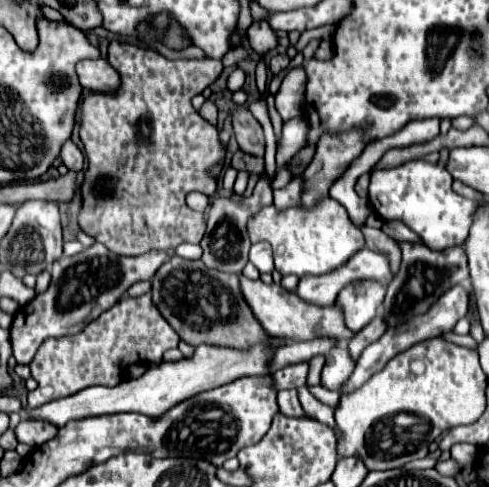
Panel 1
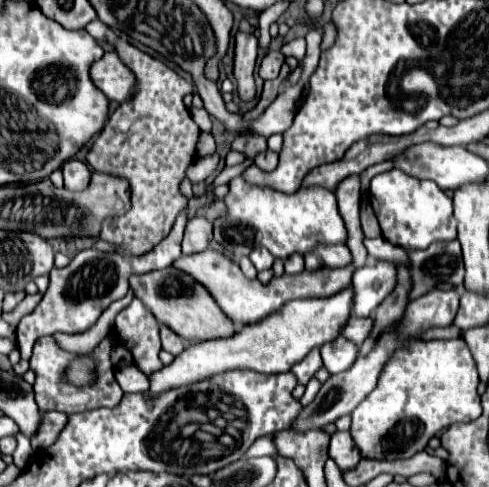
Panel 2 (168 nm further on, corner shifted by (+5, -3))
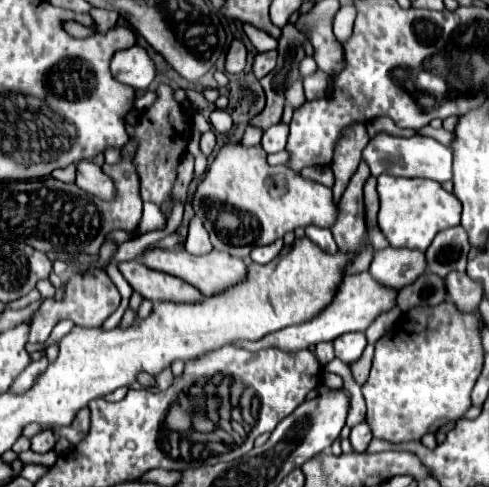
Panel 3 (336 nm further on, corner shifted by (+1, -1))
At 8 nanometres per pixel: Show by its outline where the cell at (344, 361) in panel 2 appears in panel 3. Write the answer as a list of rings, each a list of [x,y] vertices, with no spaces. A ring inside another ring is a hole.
[[[364,332],[360,334],[342,334],[340,338],[334,340],[334,348],[336,348],[336,358],[340,358],[346,364],[352,364],[354,360],[358,360],[366,348],[366,336]]]

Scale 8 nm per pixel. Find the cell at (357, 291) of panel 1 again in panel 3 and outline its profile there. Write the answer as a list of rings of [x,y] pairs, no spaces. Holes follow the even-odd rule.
[[[384,248],[374,254],[370,274],[390,288],[404,288],[426,272],[424,252],[420,250],[396,250]]]

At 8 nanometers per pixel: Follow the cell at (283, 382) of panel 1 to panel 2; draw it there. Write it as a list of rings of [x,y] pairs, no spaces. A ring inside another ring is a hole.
[[[314,348],[314,350],[304,358],[304,360],[296,362],[296,364],[292,366],[290,372],[294,372],[298,384],[306,386],[306,384],[310,382],[310,378],[316,374],[316,370],[318,370],[320,366],[322,366],[322,358],[320,358],[320,352]]]

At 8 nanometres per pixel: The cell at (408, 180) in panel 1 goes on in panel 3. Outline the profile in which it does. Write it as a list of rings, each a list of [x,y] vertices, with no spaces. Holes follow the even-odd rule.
[[[382,174],[378,178],[378,194],[378,224],[394,248],[414,248],[424,252],[438,232],[460,224],[460,200],[446,192],[438,182],[426,178],[396,178]]]

